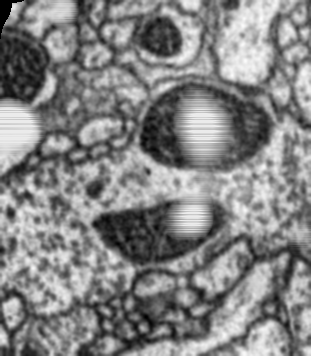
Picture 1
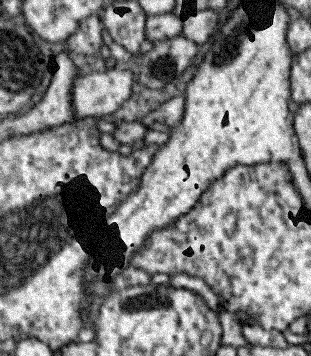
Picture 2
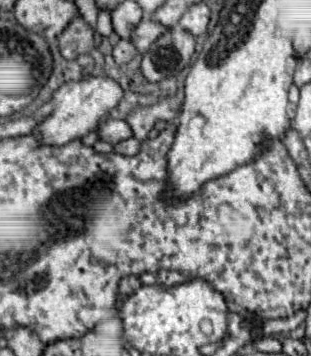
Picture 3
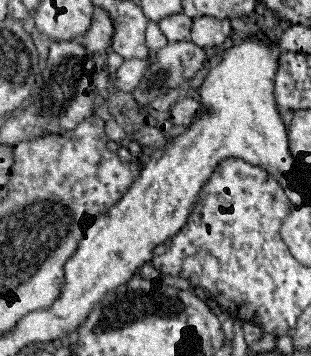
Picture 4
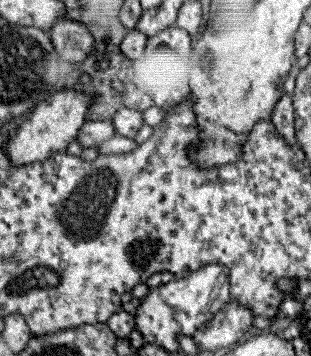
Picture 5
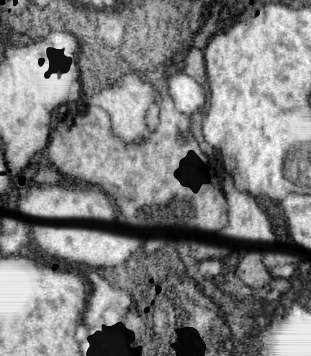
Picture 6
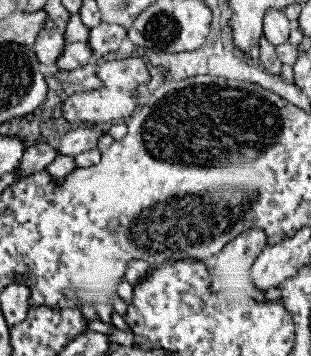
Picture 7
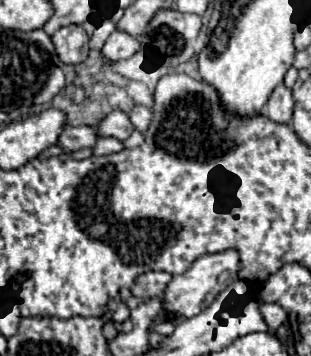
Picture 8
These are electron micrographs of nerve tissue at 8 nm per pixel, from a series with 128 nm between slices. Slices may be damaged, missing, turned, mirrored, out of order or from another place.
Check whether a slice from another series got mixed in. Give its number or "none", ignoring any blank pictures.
6

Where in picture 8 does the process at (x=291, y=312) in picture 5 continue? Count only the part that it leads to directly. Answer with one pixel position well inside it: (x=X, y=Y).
(x=274, y=315)

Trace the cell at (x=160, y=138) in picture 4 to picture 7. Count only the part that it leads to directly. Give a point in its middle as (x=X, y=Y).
(x=39, y=158)

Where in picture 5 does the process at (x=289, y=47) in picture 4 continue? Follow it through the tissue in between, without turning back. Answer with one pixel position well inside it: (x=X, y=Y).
(x=304, y=36)

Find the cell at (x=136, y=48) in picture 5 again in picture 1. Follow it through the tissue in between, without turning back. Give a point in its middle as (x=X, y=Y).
(x=98, y=55)

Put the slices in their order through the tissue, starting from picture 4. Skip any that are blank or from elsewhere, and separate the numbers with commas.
4, 2, 3, 5, 8, 1, 7

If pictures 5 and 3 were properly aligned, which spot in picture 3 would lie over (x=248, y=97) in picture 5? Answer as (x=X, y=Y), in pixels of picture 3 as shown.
(x=249, y=98)

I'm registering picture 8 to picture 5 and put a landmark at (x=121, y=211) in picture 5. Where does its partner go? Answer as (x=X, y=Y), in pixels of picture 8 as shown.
(x=120, y=203)

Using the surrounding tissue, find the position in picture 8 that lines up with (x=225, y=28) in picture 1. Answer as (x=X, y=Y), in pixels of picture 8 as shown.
(x=229, y=26)

